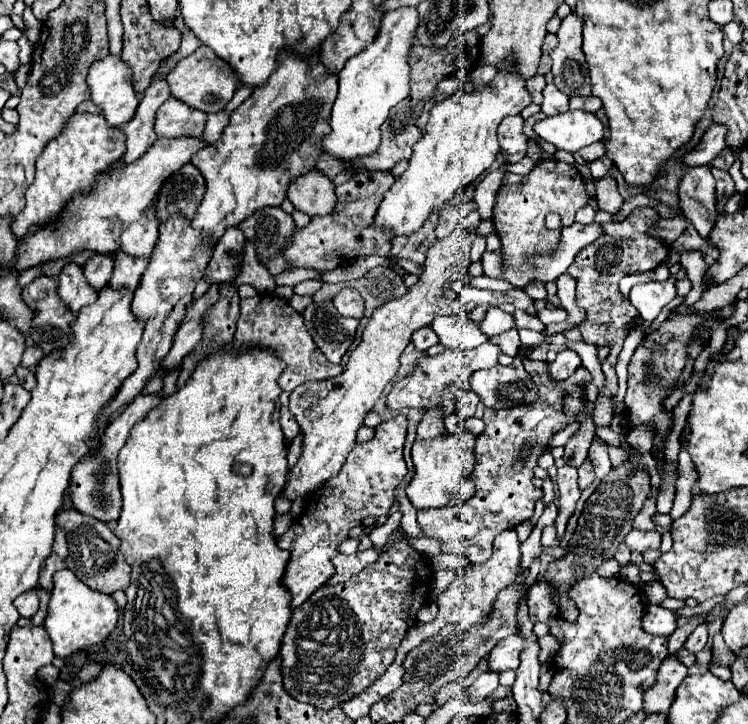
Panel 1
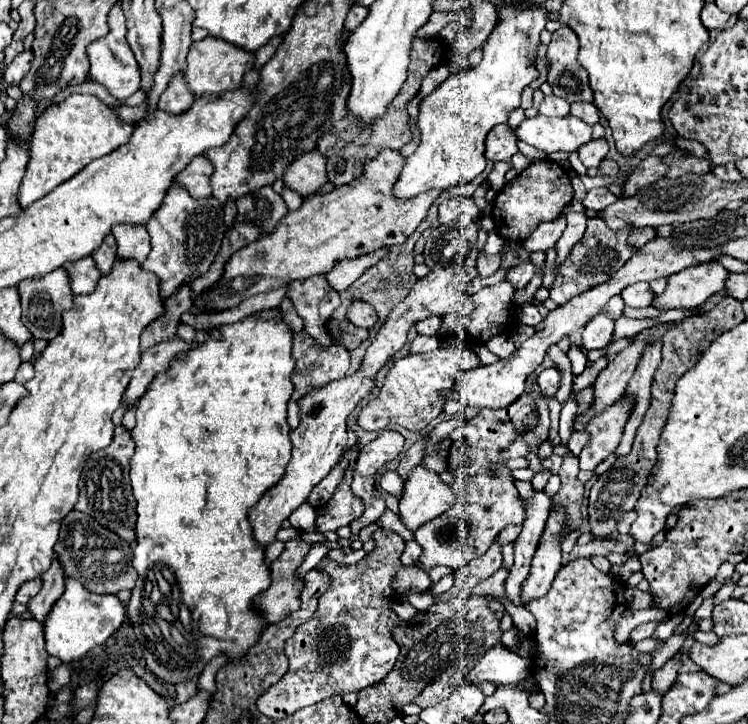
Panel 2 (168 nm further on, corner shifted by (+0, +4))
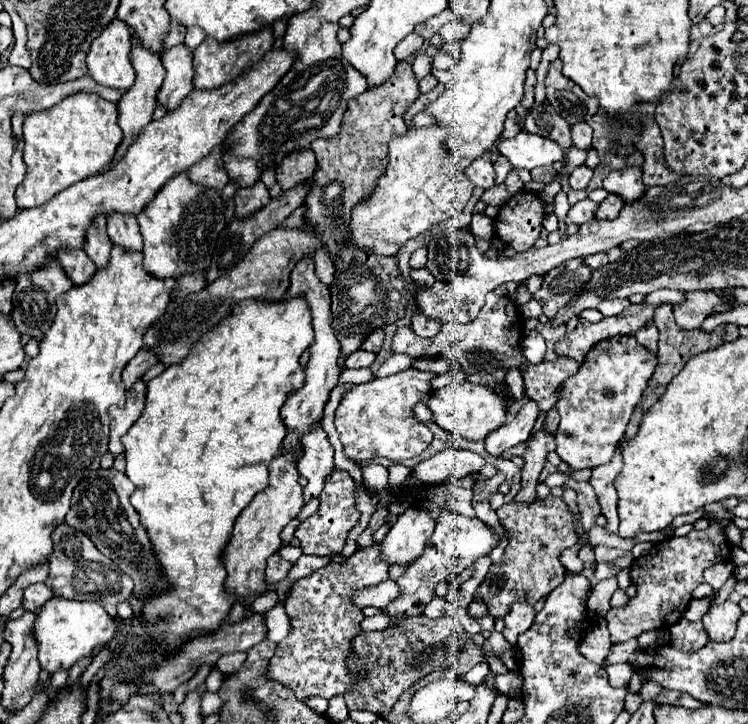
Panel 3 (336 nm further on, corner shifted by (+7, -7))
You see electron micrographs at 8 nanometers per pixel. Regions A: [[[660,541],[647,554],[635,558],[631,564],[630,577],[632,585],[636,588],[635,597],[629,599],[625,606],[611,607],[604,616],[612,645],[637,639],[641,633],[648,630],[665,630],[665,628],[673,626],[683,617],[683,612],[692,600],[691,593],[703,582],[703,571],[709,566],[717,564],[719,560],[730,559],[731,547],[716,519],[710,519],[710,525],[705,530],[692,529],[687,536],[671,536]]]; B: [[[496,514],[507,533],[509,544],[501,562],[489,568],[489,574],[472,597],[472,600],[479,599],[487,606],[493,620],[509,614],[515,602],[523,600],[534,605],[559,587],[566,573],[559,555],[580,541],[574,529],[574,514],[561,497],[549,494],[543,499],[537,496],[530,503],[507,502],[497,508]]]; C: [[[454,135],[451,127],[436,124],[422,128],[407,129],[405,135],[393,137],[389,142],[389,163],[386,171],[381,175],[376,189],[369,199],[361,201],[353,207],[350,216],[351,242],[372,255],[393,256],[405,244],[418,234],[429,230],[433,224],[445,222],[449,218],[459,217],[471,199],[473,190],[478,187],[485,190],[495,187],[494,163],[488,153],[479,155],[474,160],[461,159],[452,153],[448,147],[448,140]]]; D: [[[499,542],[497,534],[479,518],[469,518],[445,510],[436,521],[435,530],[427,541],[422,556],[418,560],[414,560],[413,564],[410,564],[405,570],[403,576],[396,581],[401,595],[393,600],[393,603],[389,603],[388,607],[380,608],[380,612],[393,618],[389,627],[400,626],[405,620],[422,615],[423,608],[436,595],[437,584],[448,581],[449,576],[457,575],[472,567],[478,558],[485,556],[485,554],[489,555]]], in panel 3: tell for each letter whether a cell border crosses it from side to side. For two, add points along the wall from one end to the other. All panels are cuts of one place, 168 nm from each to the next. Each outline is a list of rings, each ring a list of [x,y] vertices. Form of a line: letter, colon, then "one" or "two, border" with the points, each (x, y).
A: one
B: one
C: two, border (472, 160), (466, 167), (464, 174), (475, 187)
D: one

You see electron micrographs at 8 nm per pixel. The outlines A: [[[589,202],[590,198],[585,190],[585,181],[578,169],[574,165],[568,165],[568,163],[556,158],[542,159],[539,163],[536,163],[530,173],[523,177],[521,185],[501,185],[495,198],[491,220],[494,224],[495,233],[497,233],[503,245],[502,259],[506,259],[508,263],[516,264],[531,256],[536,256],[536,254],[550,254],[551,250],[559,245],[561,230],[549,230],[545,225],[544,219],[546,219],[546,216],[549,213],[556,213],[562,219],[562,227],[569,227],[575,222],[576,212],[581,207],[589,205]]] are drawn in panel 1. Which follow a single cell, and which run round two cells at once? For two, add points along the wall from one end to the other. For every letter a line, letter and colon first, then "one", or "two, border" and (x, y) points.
A: one

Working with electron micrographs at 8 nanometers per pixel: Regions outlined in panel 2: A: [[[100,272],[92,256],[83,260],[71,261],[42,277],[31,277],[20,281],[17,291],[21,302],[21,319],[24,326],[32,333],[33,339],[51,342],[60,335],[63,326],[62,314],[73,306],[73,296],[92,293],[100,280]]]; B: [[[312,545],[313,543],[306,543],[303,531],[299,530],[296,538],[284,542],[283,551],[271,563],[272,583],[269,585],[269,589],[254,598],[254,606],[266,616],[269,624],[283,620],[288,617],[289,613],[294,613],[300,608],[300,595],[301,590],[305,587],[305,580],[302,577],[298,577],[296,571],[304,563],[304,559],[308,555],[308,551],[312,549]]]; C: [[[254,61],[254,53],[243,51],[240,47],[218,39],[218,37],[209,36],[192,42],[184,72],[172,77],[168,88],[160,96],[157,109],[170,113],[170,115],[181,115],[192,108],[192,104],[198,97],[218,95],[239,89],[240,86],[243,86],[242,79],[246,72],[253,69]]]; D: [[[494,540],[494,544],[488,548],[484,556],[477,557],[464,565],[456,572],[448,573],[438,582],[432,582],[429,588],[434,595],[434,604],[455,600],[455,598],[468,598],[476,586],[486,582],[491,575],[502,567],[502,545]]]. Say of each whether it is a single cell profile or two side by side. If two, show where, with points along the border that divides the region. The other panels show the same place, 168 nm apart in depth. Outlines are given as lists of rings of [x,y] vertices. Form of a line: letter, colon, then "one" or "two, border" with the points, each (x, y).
A: two, border (60, 266), (67, 272), (68, 284), (73, 295)
B: one
C: two, border (183, 72), (182, 75), (185, 83), (189, 90), (197, 97)
D: two, border (455, 572), (454, 584), (451, 589), (437, 596)

